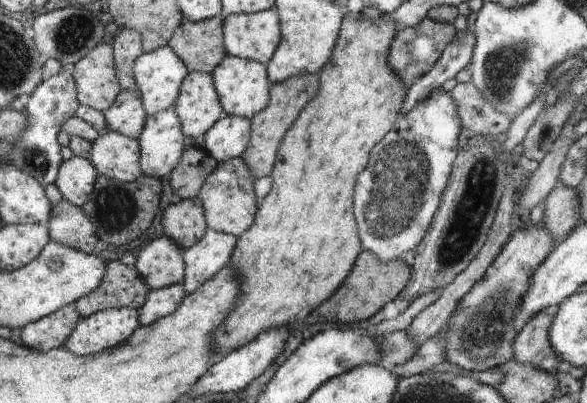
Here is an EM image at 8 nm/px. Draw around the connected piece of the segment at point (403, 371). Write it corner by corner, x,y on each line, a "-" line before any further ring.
441,330
435,337
425,341
418,350
415,351
414,362
401,363
391,368
393,375
398,380
407,378
410,373
421,373
426,371
428,366
436,366
445,362
445,330

